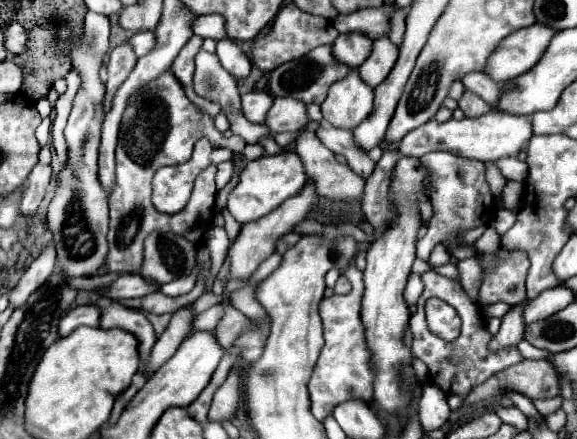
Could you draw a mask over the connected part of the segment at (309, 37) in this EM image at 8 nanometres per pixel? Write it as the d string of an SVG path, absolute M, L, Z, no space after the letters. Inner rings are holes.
M287 4L277 14L277 18L271 26L271 32L267 36L261 36L255 40L255 44L253 44L253 66L259 68L261 72L273 70L279 64L285 64L289 60L305 56L307 52L311 52L313 48L317 48L321 44L333 44L333 40L337 36L339 36L339 32L335 32L335 26L331 20L303 12L295 4Z

